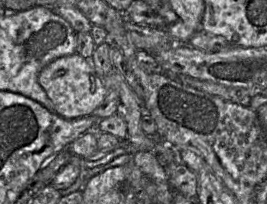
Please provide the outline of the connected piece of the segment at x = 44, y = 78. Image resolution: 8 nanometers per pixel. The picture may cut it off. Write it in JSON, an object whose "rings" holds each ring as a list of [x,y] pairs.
{"rings":[[[78,53],[60,57],[49,63],[40,71],[38,82],[52,101],[54,112],[66,119],[92,115],[109,92],[102,79],[96,74],[91,60]]]}

